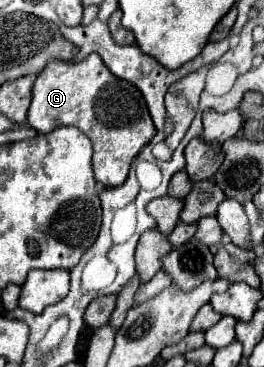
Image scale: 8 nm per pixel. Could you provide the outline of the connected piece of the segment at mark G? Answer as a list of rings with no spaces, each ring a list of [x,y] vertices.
[[[90,54],[82,62],[48,62],[32,88],[28,124],[38,132],[64,124],[80,128],[92,140],[94,178],[104,186],[122,186],[132,160],[156,134],[140,90],[116,78],[98,54]]]

